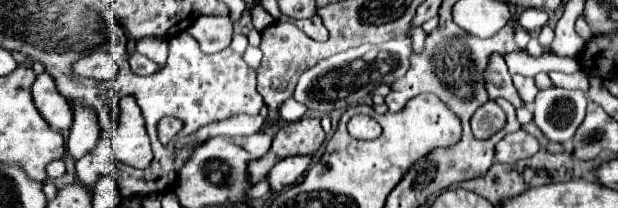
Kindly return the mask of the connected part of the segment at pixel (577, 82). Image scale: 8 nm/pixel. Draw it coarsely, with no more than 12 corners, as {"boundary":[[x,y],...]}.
{"boundary":[[584,71],[574,74],[549,73],[555,87],[587,91],[589,81]]}

